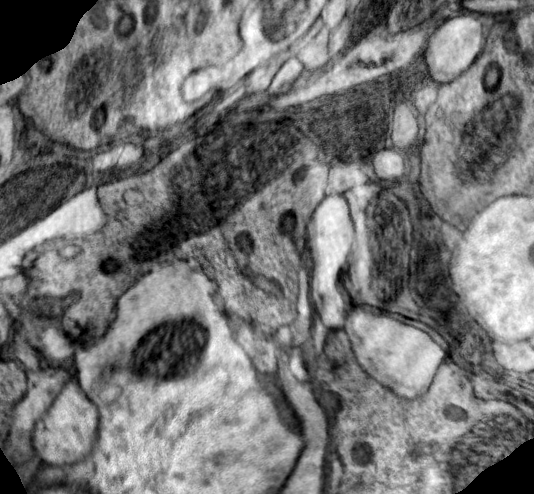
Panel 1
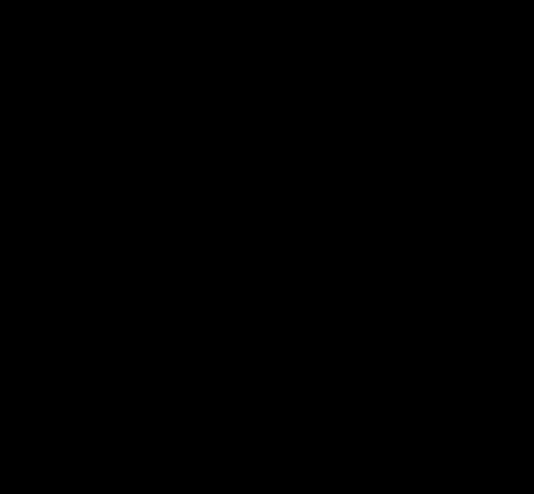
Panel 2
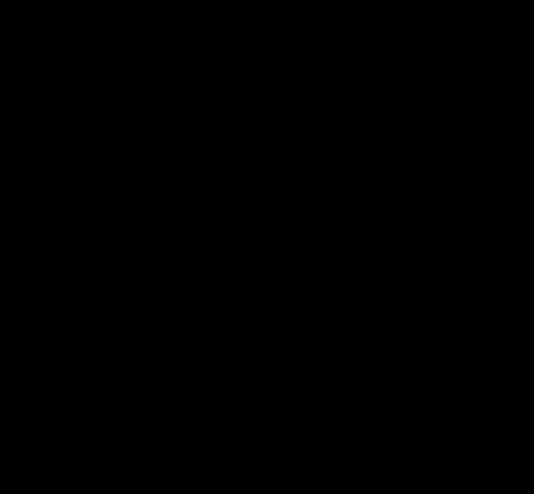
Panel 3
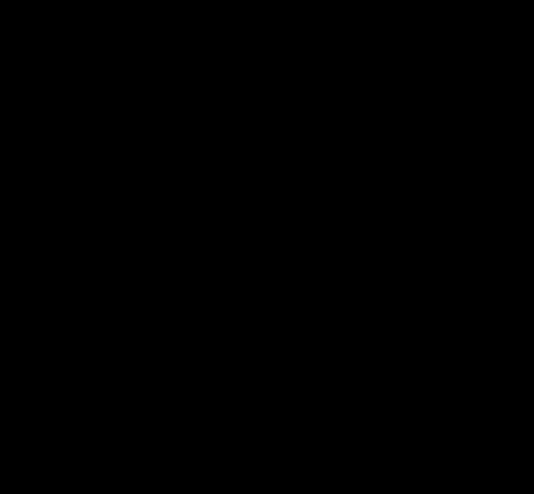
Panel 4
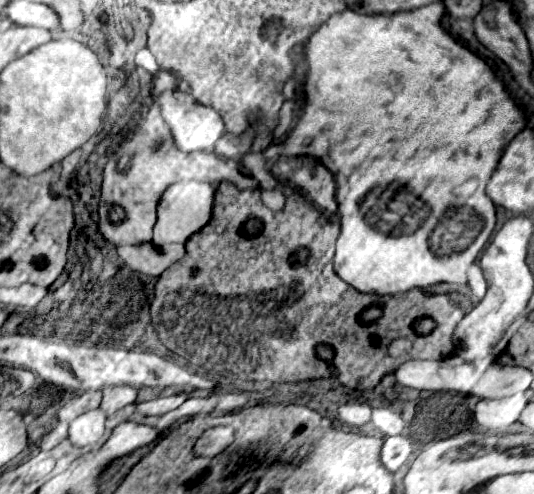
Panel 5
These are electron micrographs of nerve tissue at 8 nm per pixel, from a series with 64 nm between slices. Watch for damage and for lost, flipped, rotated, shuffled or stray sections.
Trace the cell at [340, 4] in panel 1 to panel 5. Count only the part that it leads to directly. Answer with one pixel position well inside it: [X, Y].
[83, 431]

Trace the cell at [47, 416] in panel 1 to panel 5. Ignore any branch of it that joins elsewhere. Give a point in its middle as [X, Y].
[521, 183]

